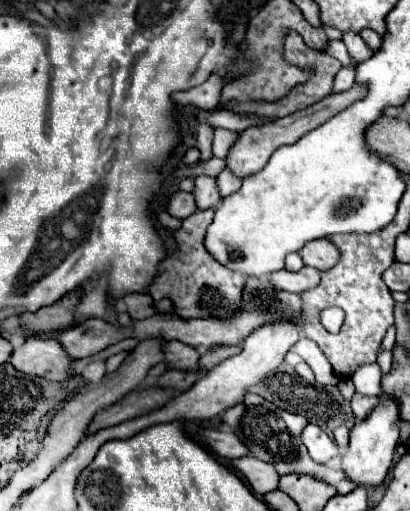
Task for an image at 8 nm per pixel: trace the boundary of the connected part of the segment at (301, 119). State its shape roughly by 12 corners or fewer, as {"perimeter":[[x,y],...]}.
{"perimeter":[[365,86],[329,94],[285,118],[239,132],[225,168],[245,178],[277,148],[365,96]]}

